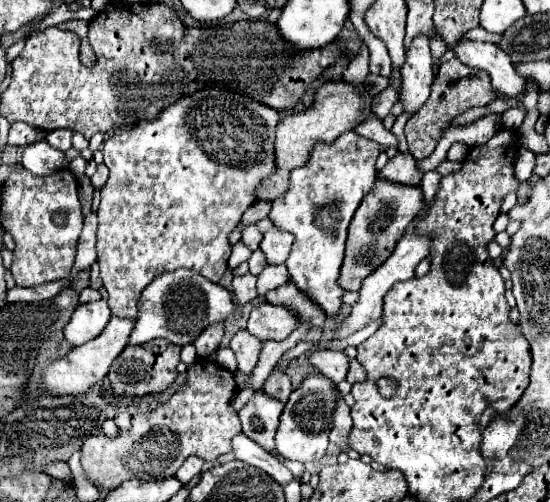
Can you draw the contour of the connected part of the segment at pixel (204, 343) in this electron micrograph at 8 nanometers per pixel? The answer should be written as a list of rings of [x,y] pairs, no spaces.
[[[220,322],[220,324],[214,324],[214,326],[208,326],[208,328],[194,340],[198,356],[200,356],[200,358],[206,358],[206,356],[210,356],[214,350],[218,350],[222,336],[224,336],[224,324],[222,324],[222,322]]]

